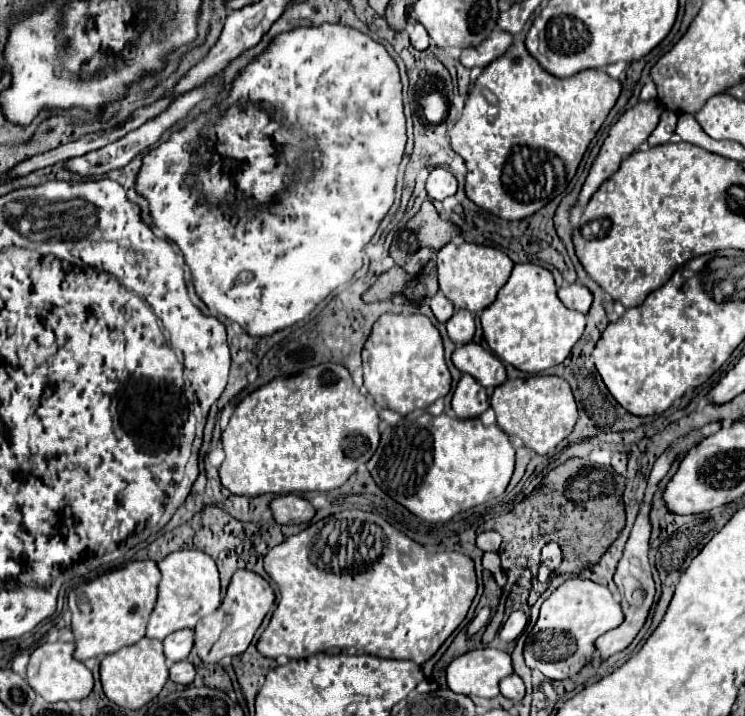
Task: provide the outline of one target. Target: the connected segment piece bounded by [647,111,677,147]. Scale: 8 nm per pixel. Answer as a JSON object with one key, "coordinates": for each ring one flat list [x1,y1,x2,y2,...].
{"coordinates":[[665,111,661,115,661,121,657,125,657,129,653,131,653,135,647,139,649,145,663,145,663,143,669,143,671,135,675,133,675,127,677,127,677,115,673,111]]}

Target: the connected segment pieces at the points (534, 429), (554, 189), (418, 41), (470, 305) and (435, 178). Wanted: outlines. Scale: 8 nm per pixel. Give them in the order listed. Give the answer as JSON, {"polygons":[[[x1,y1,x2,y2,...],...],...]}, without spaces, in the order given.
{"polygons":[[[537,375,527,379,505,381,491,393,491,407,497,415,497,425,507,435,517,435,523,439,525,447,533,449,537,455,551,453,575,427,579,419,577,403,569,383,555,375]],[[515,41,505,55,485,67,469,93,461,119,449,129,451,147,465,159,465,165,469,169,465,183,467,197,477,207,507,221,521,221,537,213,551,199,565,191,567,183,577,173,577,167,589,143,617,103,619,95,621,83,609,77,605,71,587,69,573,77,559,79,541,69,541,65,529,55,525,45,521,41]],[[415,23,413,31,411,31,411,43,419,51,423,51,423,49,429,47,429,35,427,35,427,31,425,31,425,27,421,23]],[[447,243,437,253,437,273,439,273,439,289,453,303,455,309,469,309,471,313,487,309,499,289,507,283,513,269,513,261,499,249,475,243]],[[445,167,431,169,431,175,427,179,427,193,435,201,443,201,445,197,451,197,457,193,457,179,453,173]]]}

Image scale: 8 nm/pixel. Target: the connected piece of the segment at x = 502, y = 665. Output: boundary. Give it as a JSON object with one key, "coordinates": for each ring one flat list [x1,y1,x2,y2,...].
{"coordinates":[[481,647,451,661,447,667,447,685,451,691,463,695,497,697,499,681,511,673,509,653]]}

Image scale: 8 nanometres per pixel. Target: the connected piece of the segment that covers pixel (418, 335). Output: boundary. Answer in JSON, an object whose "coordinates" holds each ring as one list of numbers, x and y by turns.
{"coordinates":[[381,315,379,321,373,325,373,331,363,347,363,377,363,385,377,405,397,411,401,415,427,409,439,397,445,397,451,389,451,373,445,365,443,343,437,327,425,315]]}

